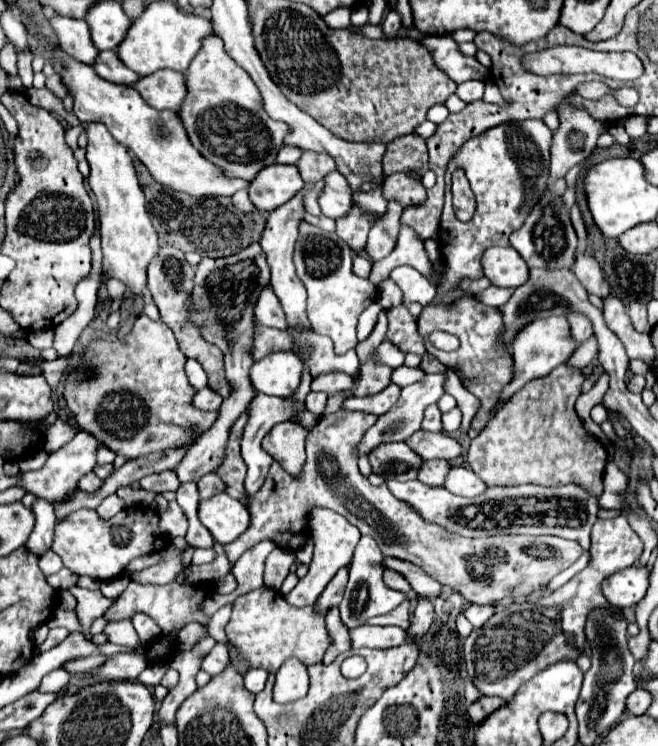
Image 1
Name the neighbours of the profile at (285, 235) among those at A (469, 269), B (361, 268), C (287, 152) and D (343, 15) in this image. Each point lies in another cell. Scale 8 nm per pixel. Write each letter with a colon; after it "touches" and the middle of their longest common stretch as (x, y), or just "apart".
A: apart
B: apart
C: apart
D: apart

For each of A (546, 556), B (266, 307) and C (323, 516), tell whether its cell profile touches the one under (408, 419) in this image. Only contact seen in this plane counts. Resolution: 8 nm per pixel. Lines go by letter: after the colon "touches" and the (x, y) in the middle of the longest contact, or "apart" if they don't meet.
A: touches (364, 435)
B: apart
C: apart

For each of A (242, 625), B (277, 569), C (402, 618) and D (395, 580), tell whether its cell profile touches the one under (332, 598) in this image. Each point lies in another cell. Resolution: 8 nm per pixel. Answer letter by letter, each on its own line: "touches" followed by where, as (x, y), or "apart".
A: touches (318, 609)
B: apart
C: apart
D: apart

